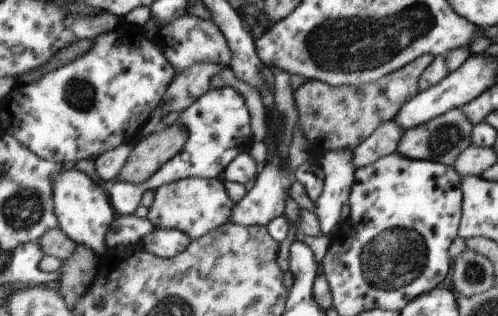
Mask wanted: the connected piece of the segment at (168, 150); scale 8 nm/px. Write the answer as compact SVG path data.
M179 123L160 128L154 134L148 136L148 138L144 136L139 143L133 147L116 181L130 182L130 184L144 184L146 180L152 178L161 167L164 167L170 159L181 154L185 148L185 144L189 142L189 138L190 130L186 128L186 124Z

